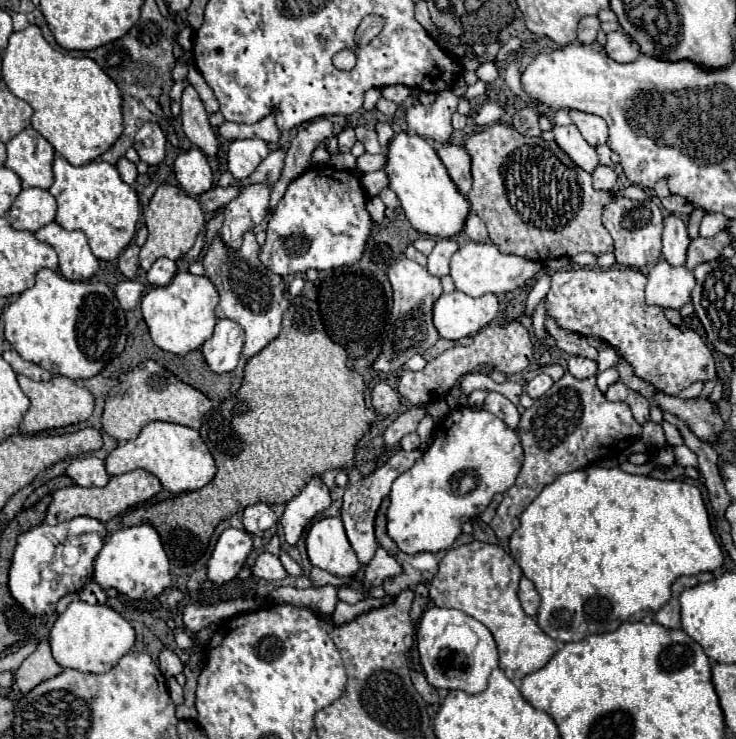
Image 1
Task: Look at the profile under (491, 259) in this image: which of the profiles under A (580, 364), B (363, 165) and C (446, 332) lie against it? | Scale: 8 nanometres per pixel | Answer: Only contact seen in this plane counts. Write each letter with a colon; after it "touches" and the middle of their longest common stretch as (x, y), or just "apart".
A: apart
B: apart
C: touches (477, 296)

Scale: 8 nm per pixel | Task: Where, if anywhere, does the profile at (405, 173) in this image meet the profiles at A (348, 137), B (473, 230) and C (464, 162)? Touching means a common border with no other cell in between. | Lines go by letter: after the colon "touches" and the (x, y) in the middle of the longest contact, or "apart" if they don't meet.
A: apart
B: touches (464, 222)
C: touches (448, 173)

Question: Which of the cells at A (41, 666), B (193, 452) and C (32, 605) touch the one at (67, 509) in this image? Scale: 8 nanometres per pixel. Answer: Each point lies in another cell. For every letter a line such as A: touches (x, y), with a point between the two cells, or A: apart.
A: apart
B: touches (144, 470)
C: touches (73, 518)

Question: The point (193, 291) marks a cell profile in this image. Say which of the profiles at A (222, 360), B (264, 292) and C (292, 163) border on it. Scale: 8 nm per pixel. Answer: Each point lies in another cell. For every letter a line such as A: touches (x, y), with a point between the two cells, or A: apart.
A: touches (210, 335)
B: touches (217, 293)
C: apart

